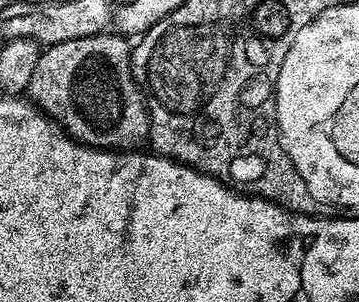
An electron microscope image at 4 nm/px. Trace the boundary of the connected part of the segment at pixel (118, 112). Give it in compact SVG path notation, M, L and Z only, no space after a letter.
M107 31L97 33L91 37L85 37L84 39L68 39L68 43L56 43L55 45L45 46L38 54L36 71L32 71L32 83L28 90L29 100L37 105L46 116L58 122L66 130L67 137L71 137L73 141L79 141L81 145L90 145L93 149L104 149L107 151L141 150L150 140L150 113L146 110L146 99L136 83L134 72L130 66L131 42L128 43L126 41L129 40L123 34L117 31Z

